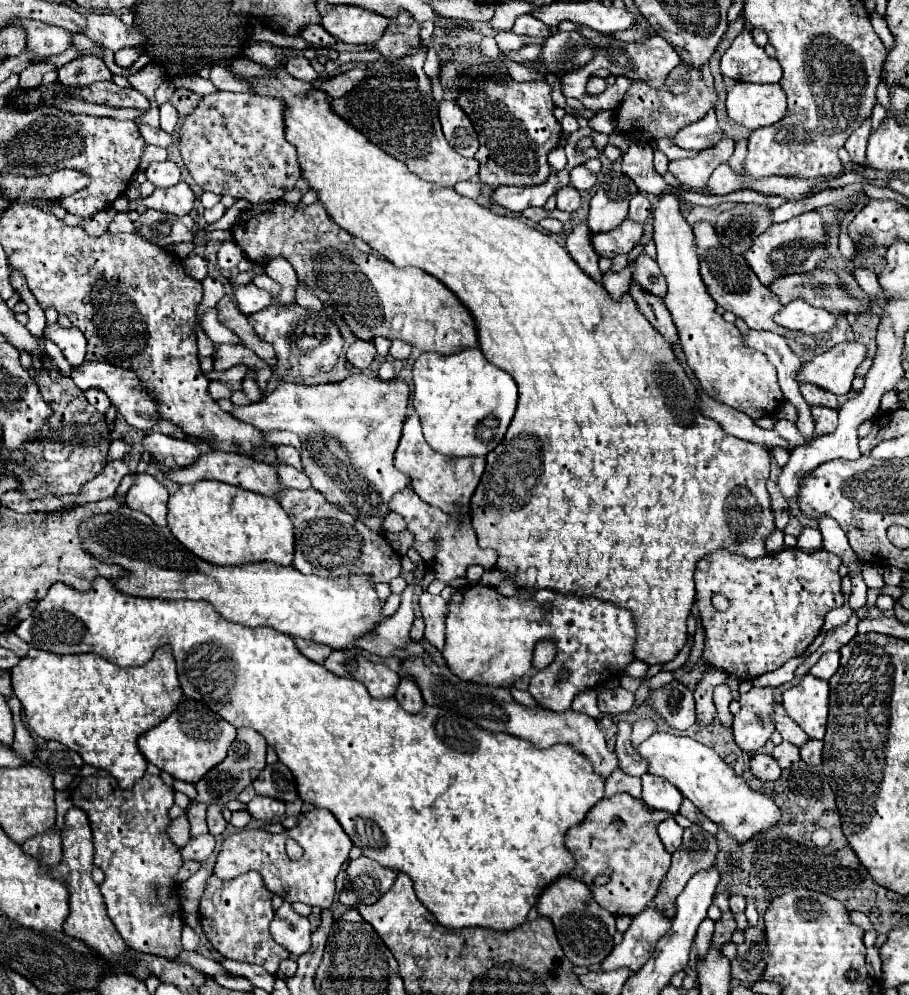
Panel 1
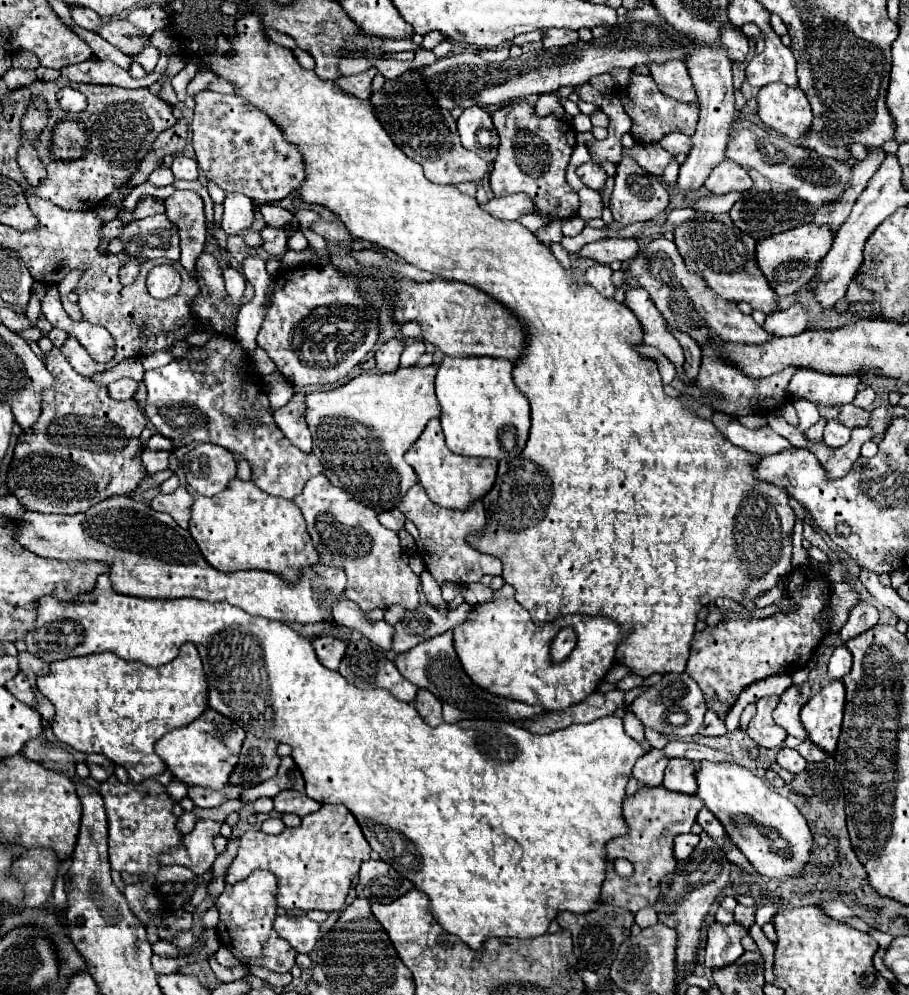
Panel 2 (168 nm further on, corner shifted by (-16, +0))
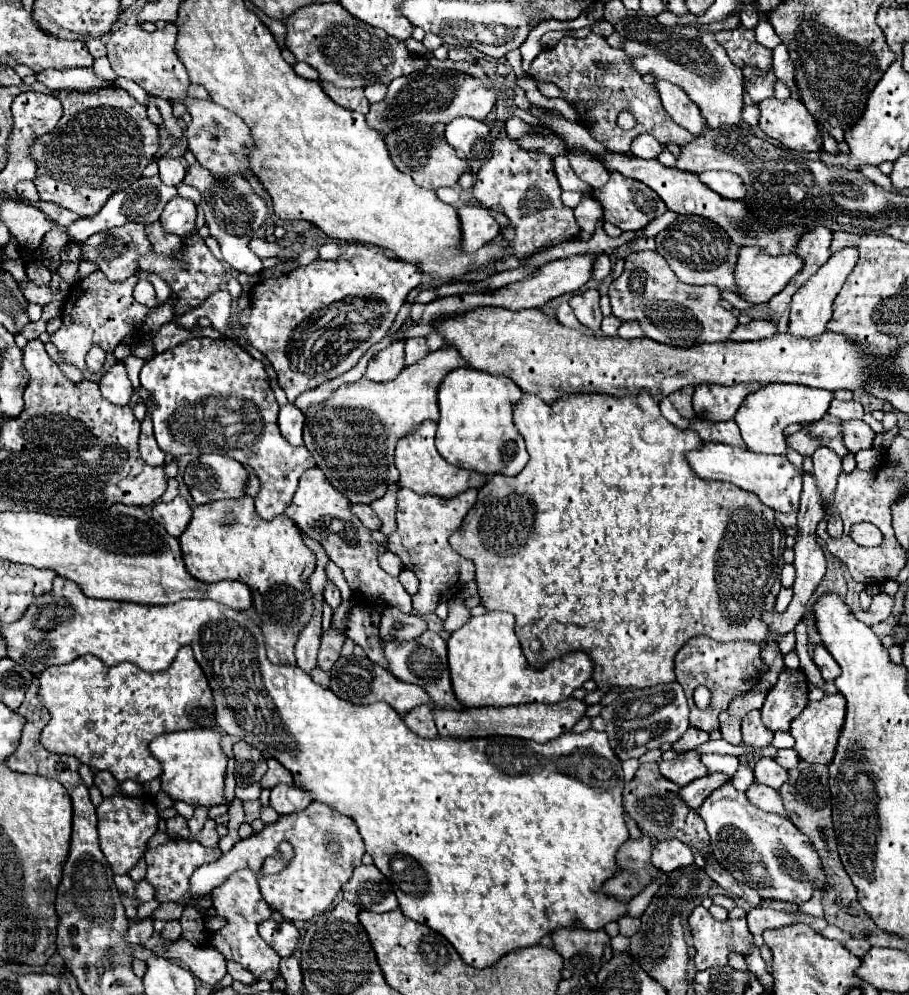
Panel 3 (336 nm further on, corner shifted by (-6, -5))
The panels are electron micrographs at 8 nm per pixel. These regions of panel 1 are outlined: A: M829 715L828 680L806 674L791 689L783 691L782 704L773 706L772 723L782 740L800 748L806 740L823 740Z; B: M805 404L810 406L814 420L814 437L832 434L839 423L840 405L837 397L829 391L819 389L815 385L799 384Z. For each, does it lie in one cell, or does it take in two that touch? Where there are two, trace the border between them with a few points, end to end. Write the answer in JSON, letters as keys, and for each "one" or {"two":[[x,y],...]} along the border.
{"A":{"two":[[782,704],[785,712],[808,739]]},"B":{"two":[[810,408],[814,405],[821,405],[835,409],[838,412]]}}

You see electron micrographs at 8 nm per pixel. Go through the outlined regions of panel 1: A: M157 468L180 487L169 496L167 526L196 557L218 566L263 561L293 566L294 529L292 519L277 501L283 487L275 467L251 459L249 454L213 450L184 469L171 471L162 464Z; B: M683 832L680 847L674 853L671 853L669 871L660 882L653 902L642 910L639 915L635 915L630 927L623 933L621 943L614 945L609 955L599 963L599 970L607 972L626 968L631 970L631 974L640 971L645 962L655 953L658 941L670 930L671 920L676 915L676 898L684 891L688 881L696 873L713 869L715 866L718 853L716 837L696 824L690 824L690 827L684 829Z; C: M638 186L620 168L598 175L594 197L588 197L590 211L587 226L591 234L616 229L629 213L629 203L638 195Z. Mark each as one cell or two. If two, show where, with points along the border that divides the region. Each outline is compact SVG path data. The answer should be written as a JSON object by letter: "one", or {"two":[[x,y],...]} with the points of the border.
{"A":{"two":[[179,485],[202,479],[215,479],[276,498]]},"B":{"two":[[653,901],[655,907],[671,919]]},"C":"one"}

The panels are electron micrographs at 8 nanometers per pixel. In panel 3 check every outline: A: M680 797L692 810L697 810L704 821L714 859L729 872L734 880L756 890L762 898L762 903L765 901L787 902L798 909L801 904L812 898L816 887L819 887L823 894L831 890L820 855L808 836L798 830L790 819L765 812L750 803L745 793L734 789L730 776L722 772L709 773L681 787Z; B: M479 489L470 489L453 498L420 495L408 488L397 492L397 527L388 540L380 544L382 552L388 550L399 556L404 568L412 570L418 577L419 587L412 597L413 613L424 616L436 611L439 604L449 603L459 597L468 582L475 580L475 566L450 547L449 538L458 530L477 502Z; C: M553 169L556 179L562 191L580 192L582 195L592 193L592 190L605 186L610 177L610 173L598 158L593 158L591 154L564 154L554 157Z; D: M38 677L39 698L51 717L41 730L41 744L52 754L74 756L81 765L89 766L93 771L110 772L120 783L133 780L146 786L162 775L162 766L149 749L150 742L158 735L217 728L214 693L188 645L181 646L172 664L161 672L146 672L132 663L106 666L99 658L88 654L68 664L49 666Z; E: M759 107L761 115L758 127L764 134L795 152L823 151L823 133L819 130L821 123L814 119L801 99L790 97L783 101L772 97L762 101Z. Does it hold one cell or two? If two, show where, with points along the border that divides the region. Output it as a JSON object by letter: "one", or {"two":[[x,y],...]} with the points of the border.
{"A":{"two":[[730,782],[728,781],[715,789],[697,810]]},"B":"one","C":{"two":[[567,155],[571,169],[592,189]]},"D":"one","E":"one"}

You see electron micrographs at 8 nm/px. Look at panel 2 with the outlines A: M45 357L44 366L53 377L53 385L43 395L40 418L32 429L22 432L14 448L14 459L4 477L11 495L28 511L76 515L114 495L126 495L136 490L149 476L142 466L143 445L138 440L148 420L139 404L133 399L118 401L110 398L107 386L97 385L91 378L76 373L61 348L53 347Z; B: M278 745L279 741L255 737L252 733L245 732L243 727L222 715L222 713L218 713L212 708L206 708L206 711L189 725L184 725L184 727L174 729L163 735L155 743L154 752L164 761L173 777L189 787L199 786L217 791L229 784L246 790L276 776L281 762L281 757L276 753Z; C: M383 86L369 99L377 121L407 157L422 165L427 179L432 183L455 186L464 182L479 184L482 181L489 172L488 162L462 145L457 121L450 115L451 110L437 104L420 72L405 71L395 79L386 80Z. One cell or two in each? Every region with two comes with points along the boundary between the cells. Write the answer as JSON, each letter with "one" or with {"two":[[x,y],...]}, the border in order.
{"A":"one","B":{"two":[[245,732],[237,762],[228,778],[229,783]]},"C":"one"}

